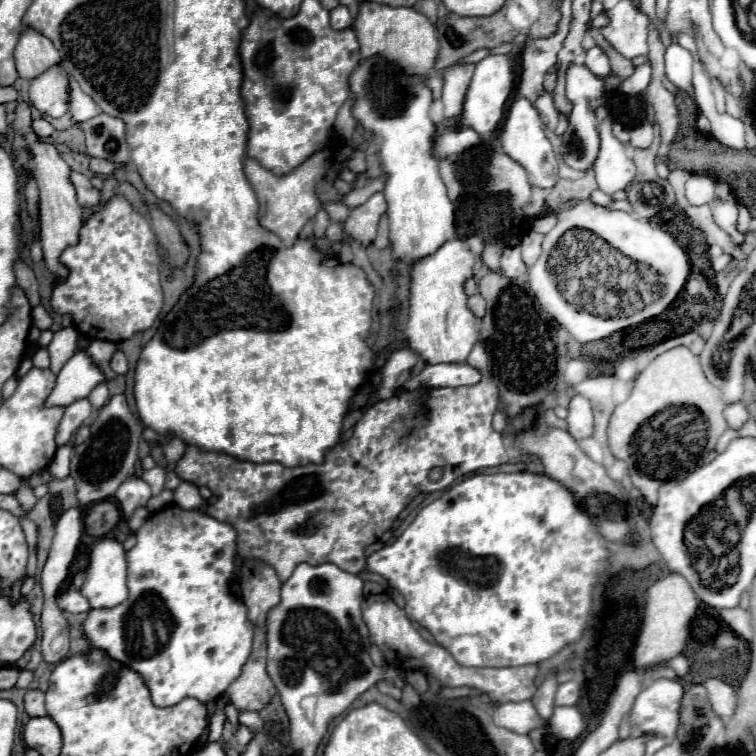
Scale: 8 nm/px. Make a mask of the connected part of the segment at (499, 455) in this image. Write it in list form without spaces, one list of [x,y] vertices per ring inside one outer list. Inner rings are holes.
[[[482,342],[474,346],[466,362],[482,372],[482,380],[478,384],[434,388],[428,400],[428,414],[424,418],[416,416],[412,392],[404,390],[390,400],[376,402],[356,422],[352,438],[346,444],[336,444],[332,450],[328,450],[322,464],[306,464],[294,468],[282,466],[278,462],[254,464],[224,452],[206,452],[202,448],[188,446],[184,458],[176,466],[176,472],[182,480],[196,486],[208,486],[212,494],[218,496],[218,500],[210,504],[206,512],[220,522],[232,524],[238,534],[238,554],[242,558],[270,564],[278,572],[280,582],[286,582],[294,568],[302,562],[314,566],[332,562],[346,572],[360,574],[366,566],[366,546],[376,542],[380,534],[392,526],[392,522],[414,500],[416,494],[446,490],[456,478],[464,474],[508,462],[502,434],[492,428],[492,418],[500,406],[500,394],[498,386],[490,380],[488,356],[486,348],[482,348]],[[432,468],[442,468],[440,480],[428,478]]]

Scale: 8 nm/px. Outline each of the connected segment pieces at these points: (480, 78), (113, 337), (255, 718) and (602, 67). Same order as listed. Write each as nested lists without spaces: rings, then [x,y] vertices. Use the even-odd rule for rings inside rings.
[[[488,56],[476,64],[470,88],[466,92],[464,110],[462,110],[462,124],[474,128],[484,140],[490,140],[496,136],[498,126],[504,118],[504,104],[512,92],[512,66],[510,56]]]
[[[116,196],[108,200],[108,204],[100,212],[94,212],[94,216],[80,230],[80,242],[66,248],[60,260],[70,268],[70,276],[64,282],[56,282],[56,288],[52,292],[52,308],[58,314],[70,312],[76,328],[82,334],[98,340],[118,342],[134,336],[136,332],[148,330],[158,318],[164,298],[160,286],[160,258],[156,238],[152,234],[148,218],[140,216],[128,200]]]
[[[240,712],[240,724],[248,726],[252,732],[264,732],[264,720],[258,712]]]
[[[592,46],[586,52],[586,68],[590,68],[590,72],[594,72],[602,80],[606,80],[610,76],[610,62],[598,46]]]

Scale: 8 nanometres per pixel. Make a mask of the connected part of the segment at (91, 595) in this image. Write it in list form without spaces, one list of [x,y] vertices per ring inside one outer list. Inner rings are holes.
[[[104,538],[90,554],[82,594],[92,608],[114,608],[128,598],[126,558],[120,542]]]

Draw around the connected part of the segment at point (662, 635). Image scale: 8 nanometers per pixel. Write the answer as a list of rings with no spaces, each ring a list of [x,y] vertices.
[[[670,574],[662,580],[656,580],[646,590],[646,606],[644,606],[644,620],[638,636],[638,644],[634,650],[634,668],[640,672],[658,668],[660,664],[676,658],[688,638],[688,624],[698,608],[698,598],[690,584],[680,574]]]

